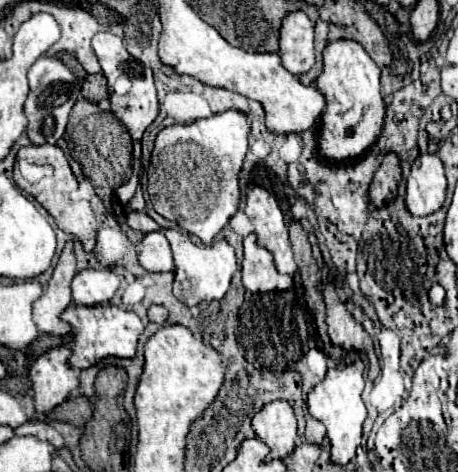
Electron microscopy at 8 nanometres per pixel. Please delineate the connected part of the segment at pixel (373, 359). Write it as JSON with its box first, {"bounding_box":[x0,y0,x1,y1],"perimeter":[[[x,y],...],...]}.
{"bounding_box":[324,283,380,379],"perimeter":[[[328,283],[324,287],[324,303],[326,303],[326,323],[328,323],[328,335],[334,345],[340,345],[342,349],[356,349],[368,357],[368,379],[376,379],[380,373],[380,363],[374,351],[374,343],[370,333],[352,317],[352,313],[346,309],[346,305],[340,301],[340,297],[334,291],[334,285]]]}

